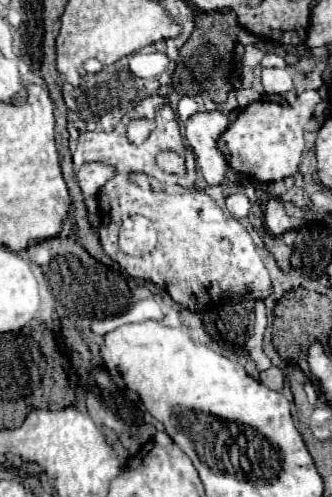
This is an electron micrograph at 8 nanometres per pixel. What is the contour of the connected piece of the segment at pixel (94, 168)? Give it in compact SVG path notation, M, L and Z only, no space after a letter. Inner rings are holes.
M87 163L77 171L77 181L85 197L97 195L97 191L113 177L113 169L103 163Z

